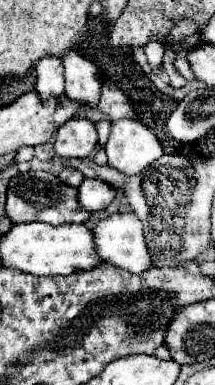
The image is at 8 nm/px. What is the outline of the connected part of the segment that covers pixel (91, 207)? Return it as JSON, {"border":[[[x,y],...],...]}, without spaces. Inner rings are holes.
{"border":[[[85,179],[77,187],[77,191],[79,191],[79,195],[77,195],[79,207],[89,213],[105,209],[115,199],[115,189],[99,179]]]}

